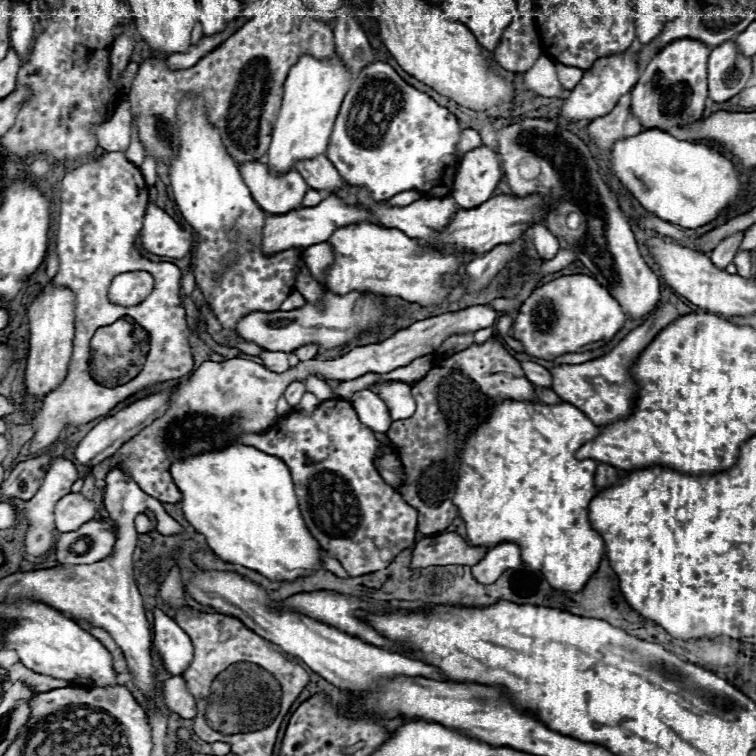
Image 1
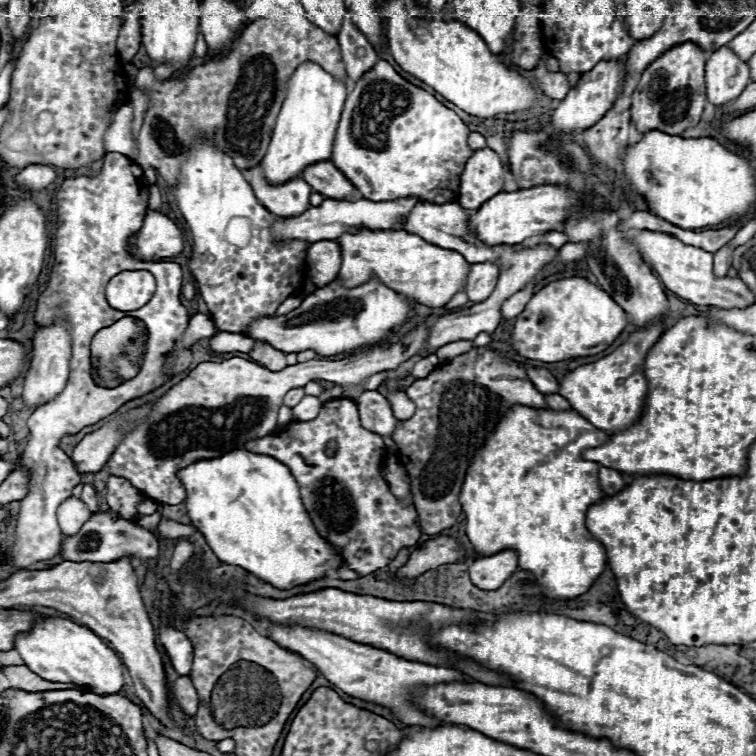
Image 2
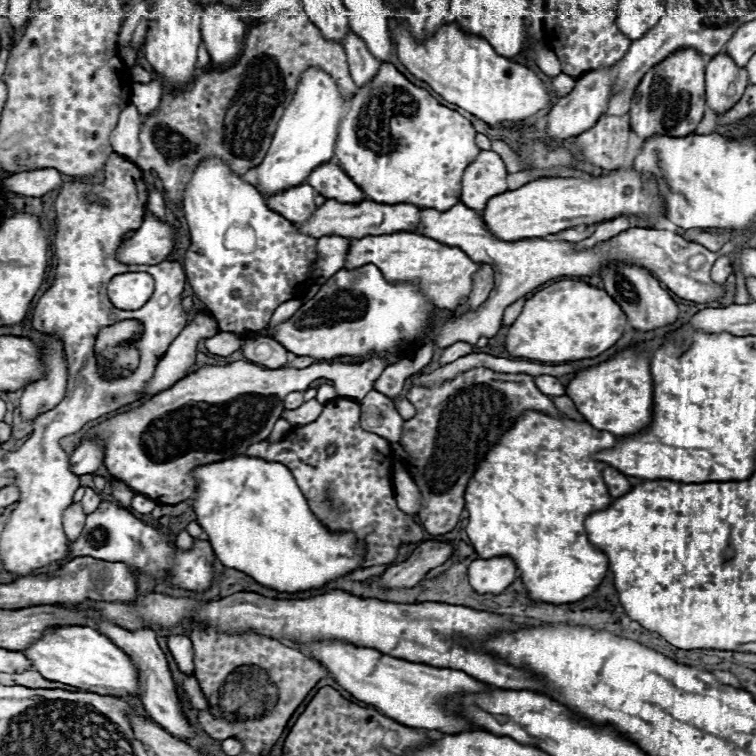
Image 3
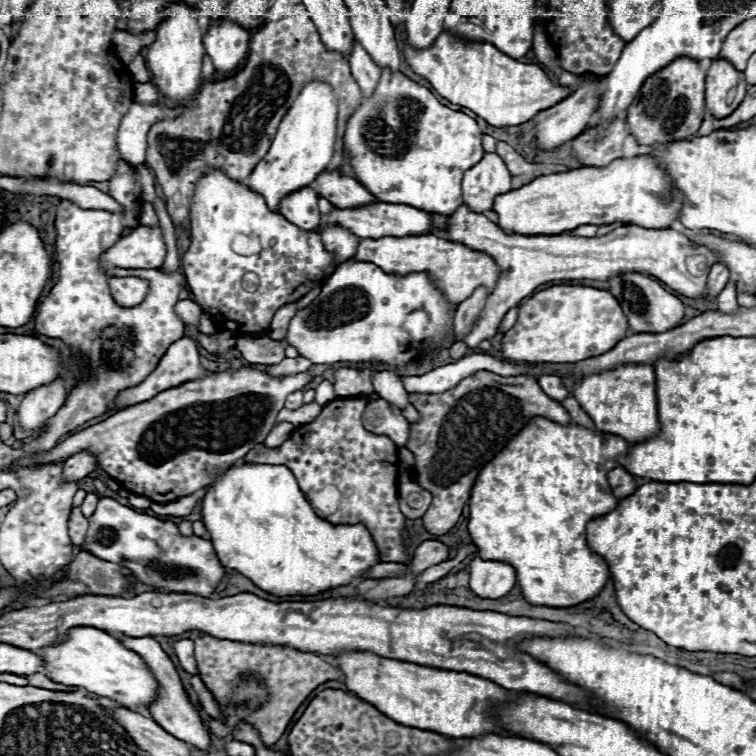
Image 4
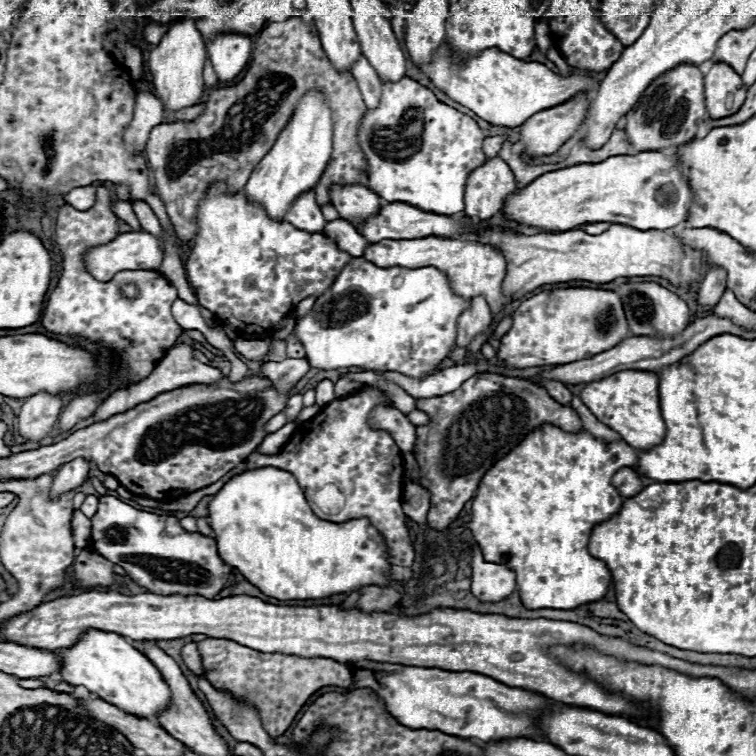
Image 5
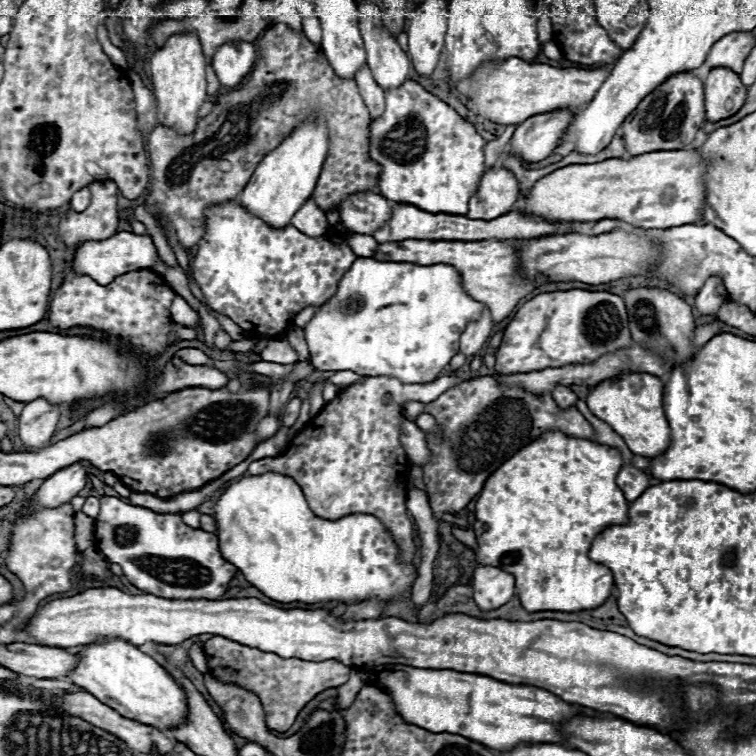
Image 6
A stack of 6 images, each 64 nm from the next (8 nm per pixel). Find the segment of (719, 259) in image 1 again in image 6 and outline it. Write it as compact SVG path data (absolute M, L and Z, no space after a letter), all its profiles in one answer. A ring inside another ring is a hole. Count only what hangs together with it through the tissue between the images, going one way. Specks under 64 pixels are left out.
M710 276L706 280L706 284L702 286L702 290L696 294L696 308L702 314L716 314L718 308L722 306L722 302L726 300L728 292L722 284L720 276Z

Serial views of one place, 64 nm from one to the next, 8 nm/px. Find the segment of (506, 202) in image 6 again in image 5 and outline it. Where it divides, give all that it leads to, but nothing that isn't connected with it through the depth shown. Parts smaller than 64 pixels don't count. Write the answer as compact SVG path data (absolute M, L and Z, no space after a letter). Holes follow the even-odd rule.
M498 156L488 158L482 166L472 170L466 180L466 216L488 220L502 210L502 202L508 194L516 192L516 180L512 170Z

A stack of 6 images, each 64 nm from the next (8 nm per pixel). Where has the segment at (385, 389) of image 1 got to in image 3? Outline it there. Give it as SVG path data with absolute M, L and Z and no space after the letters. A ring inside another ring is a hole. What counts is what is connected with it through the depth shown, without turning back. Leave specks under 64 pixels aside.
M396 398L396 400L394 400L394 404L396 404L398 414L400 414L404 420L410 420L410 418L416 414L414 406L412 406L412 404L410 404L406 398Z

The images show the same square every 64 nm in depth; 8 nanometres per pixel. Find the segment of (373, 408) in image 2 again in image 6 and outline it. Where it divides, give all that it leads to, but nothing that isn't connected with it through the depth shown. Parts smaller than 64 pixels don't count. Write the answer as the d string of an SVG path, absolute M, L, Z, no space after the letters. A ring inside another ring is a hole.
M402 418L402 422L400 422L400 444L402 444L406 456L414 464L422 466L428 462L428 448L424 442L424 432L412 420Z

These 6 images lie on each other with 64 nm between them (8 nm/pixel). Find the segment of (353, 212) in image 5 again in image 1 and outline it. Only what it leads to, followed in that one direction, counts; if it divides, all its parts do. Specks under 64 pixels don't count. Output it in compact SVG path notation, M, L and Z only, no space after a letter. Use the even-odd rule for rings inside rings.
M314 156L308 160L298 160L294 164L294 168L304 176L306 184L314 190L334 192L334 190L340 190L346 186L342 176L334 170L334 166L330 166L326 156Z

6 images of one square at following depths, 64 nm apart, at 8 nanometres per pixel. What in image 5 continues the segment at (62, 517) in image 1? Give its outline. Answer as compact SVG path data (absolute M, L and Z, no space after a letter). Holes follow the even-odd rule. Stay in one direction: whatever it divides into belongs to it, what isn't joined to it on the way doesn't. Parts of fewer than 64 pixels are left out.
M74 510L72 516L72 536L76 548L86 548L90 544L90 518L86 518L80 510Z

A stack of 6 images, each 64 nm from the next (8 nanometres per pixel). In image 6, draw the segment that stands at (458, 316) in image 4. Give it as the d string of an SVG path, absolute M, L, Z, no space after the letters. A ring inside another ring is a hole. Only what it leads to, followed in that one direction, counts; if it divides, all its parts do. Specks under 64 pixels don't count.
M484 308L478 320L470 320L460 336L460 352L468 358L472 358L476 352L480 352L486 344L486 340L490 338L492 332L492 318L490 318L490 310Z

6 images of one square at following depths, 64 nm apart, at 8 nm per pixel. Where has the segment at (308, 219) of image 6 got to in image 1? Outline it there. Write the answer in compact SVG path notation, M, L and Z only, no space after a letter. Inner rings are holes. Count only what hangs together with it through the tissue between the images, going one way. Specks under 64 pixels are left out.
M258 160L240 162L238 172L250 188L256 204L268 214L286 214L300 208L300 202L308 190L296 170L272 174L270 166Z

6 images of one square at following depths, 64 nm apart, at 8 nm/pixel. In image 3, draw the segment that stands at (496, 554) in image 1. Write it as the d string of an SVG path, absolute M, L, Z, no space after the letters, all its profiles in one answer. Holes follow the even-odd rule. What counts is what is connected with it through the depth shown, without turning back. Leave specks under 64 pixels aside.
M510 556L478 558L468 566L468 580L480 594L500 594L516 578L516 564Z

